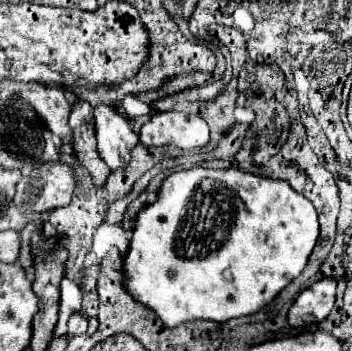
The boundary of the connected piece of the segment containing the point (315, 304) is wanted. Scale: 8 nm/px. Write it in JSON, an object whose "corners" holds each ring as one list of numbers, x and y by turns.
{"corners":[[322,278,314,282,292,304,288,312,290,326,322,322,334,308,334,298,336,298,336,280,334,278]]}

